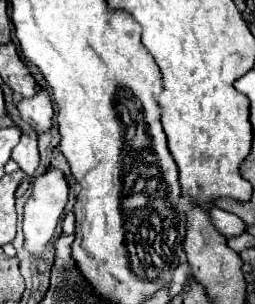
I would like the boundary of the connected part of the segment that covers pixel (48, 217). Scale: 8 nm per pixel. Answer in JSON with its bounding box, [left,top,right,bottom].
[24,169,68,257]

